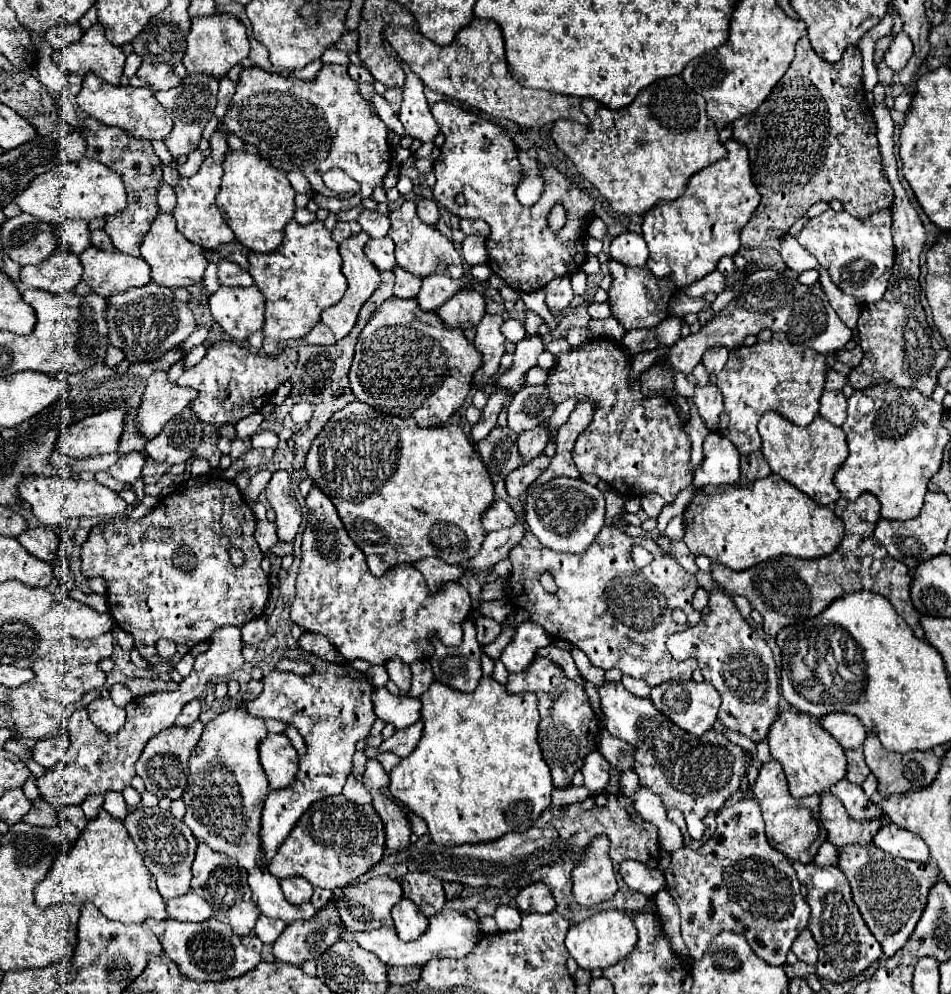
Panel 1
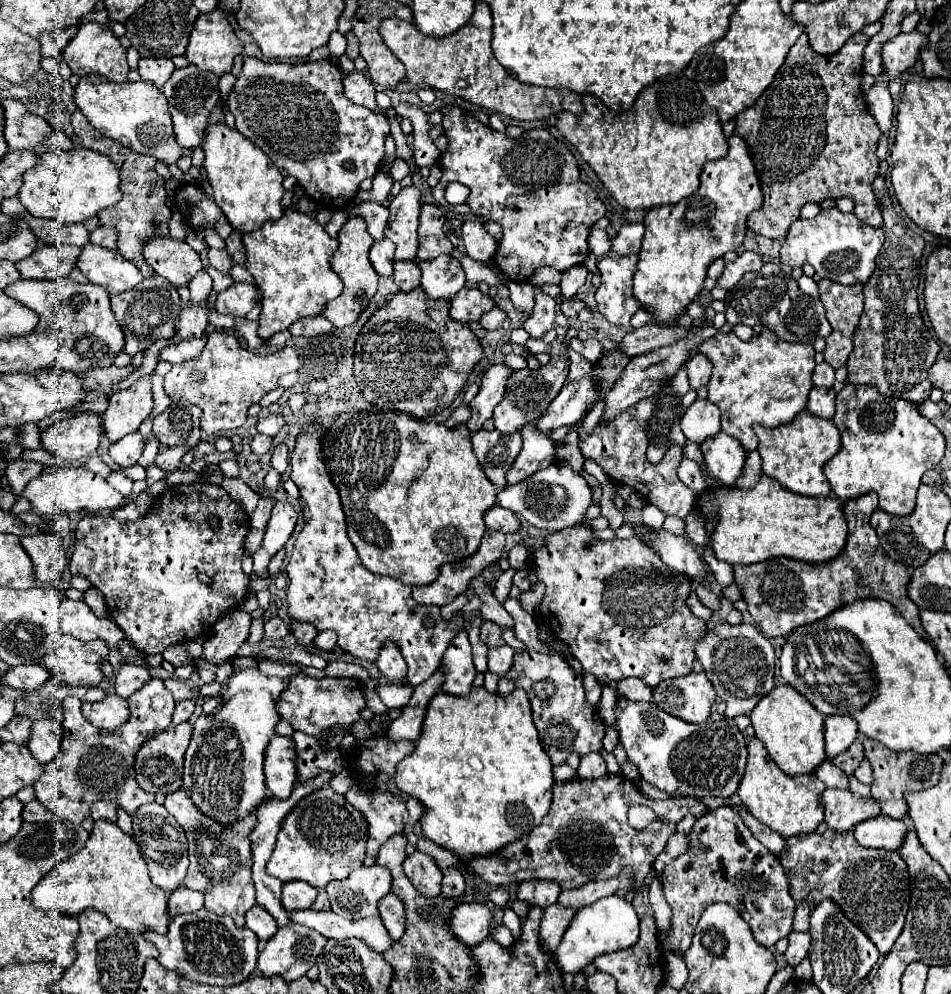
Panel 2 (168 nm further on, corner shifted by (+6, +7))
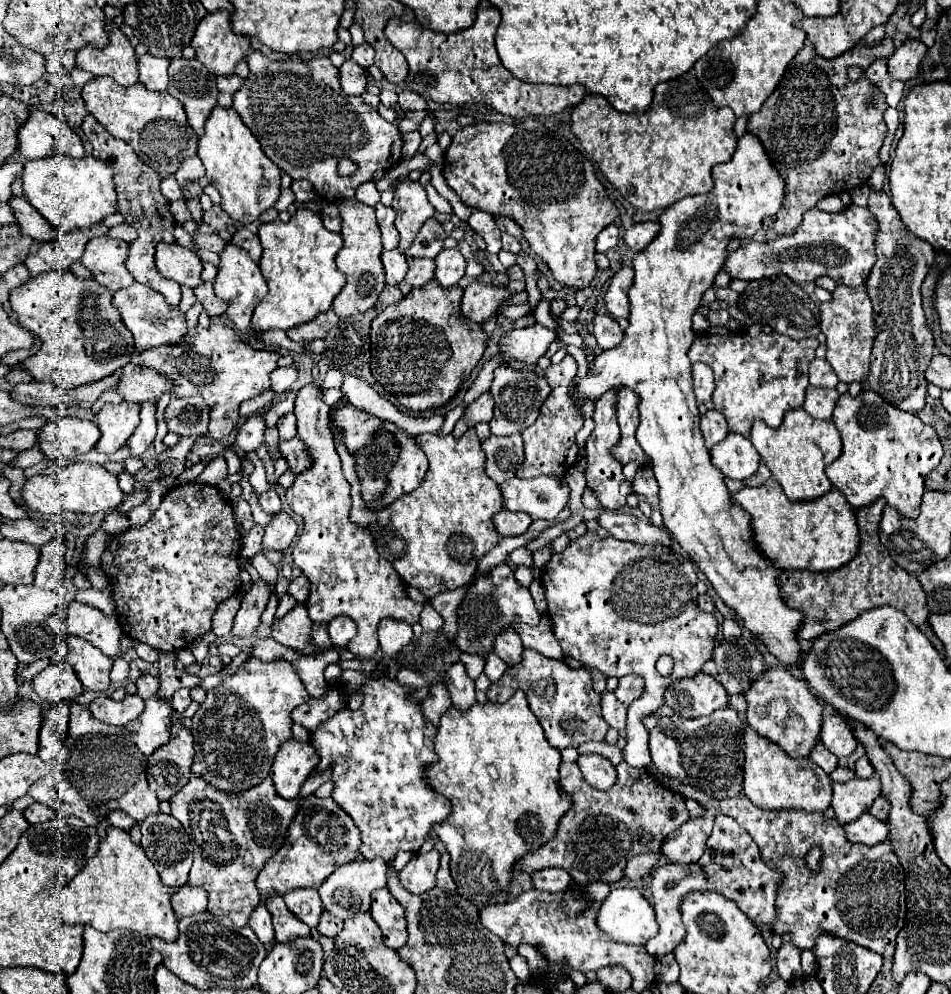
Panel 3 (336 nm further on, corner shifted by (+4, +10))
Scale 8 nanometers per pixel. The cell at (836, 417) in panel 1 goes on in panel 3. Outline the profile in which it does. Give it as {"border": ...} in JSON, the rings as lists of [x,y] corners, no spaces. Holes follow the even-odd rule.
{"border":[[[809,385],[803,409],[815,419],[831,419],[837,397],[839,397],[837,389],[821,389],[821,387]]]}

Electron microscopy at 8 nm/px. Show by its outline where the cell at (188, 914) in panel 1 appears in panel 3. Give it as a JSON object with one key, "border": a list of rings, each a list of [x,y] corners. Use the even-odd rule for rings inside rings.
{"border":[[[183,885],[173,893],[171,905],[173,905],[173,911],[177,917],[187,917],[187,915],[199,913],[199,911],[207,909],[207,893],[201,887]]]}

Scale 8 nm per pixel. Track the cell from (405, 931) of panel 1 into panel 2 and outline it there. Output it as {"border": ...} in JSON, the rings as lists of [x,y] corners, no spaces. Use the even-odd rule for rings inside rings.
{"border":[[[387,894],[383,902],[379,902],[379,916],[389,936],[397,942],[405,932],[405,906],[395,894]]]}

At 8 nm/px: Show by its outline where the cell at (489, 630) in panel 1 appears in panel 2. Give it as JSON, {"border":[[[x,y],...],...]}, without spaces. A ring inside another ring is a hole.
{"border":[[[483,622],[481,624],[481,640],[487,644],[487,648],[499,648],[499,646],[505,644],[503,630],[493,622]]]}

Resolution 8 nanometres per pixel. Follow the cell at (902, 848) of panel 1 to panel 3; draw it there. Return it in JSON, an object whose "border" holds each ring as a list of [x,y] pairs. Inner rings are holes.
{"border":[[[863,813],[857,821],[845,825],[849,841],[863,845],[879,845],[889,841],[889,821],[877,819],[871,813]]]}

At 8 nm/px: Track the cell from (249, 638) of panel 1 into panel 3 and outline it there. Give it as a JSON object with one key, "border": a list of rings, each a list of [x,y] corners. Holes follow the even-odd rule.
{"border":[[[167,651],[167,653],[159,653],[159,679],[161,679],[161,689],[159,695],[169,699],[177,689],[181,687],[197,687],[201,683],[201,679],[197,675],[189,675],[185,671],[175,669],[175,651]]]}

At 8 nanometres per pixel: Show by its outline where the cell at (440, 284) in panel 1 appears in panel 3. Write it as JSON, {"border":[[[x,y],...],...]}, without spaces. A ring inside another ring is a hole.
{"border":[[[443,249],[435,257],[435,279],[441,287],[453,287],[465,275],[465,257],[459,249]]]}

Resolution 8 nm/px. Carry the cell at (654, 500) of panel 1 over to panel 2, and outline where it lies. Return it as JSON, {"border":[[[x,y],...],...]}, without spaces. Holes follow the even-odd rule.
{"border":[[[653,504],[643,506],[643,522],[647,526],[663,526],[663,520],[665,520],[665,514],[659,508],[655,508]]]}

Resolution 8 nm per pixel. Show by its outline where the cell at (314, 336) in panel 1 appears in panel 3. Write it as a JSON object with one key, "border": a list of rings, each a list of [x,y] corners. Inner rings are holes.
{"border":[[[329,309],[329,311],[325,311],[325,313],[321,313],[321,315],[317,315],[313,321],[307,321],[307,323],[303,323],[303,325],[297,325],[297,327],[293,327],[293,329],[289,329],[287,331],[287,335],[293,339],[293,341],[311,341],[311,339],[323,339],[325,335],[327,335],[327,331],[329,329],[333,329],[335,325],[337,325],[337,315]]]}

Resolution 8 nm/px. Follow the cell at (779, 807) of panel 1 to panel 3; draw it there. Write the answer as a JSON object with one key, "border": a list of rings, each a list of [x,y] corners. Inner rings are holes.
{"border":[[[745,727],[745,777],[743,793],[753,805],[765,811],[801,809],[801,811],[827,811],[831,803],[831,779],[811,759],[791,759],[773,741],[761,737],[751,727]]]}

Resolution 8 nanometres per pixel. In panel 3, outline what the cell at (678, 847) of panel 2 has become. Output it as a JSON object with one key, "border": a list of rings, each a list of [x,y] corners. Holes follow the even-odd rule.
{"border":[[[665,779],[665,783],[683,797],[697,799],[701,805],[705,805],[703,817],[689,819],[685,825],[681,825],[681,829],[665,839],[661,853],[667,861],[699,861],[713,827],[713,817],[721,811],[739,821],[759,845],[763,861],[783,873],[775,901],[777,921],[773,925],[773,933],[789,933],[791,941],[799,949],[813,949],[815,939],[821,933],[833,933],[861,947],[873,949],[883,957],[893,957],[895,937],[903,927],[907,907],[905,871],[889,843],[873,847],[851,843],[845,835],[843,825],[839,825],[837,819],[823,821],[823,813],[765,813],[763,809],[751,805],[743,793],[733,799],[719,801],[703,791],[685,789],[685,785],[677,785],[677,781]],[[815,847],[823,851],[819,873],[813,873],[805,861],[807,853]]]}

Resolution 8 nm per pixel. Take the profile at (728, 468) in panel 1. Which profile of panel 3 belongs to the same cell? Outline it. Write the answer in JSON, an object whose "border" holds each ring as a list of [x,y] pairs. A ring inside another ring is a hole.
{"border":[[[729,433],[721,443],[711,447],[711,463],[731,479],[749,479],[757,471],[759,461],[761,457],[753,443],[739,433]]]}

